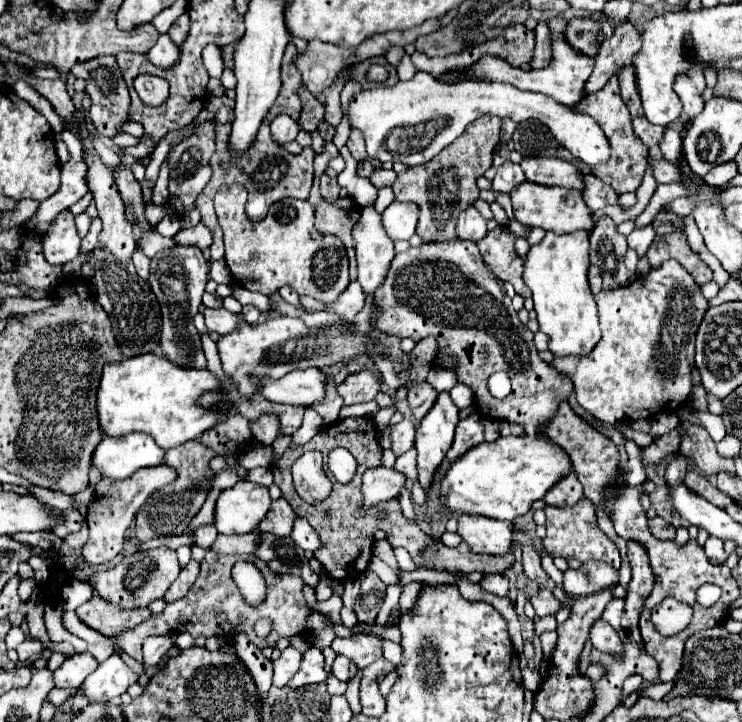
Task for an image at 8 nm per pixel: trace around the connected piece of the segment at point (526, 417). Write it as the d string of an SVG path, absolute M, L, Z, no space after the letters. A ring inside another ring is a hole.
M454 238L454 240L426 244L420 248L410 248L406 252L396 254L390 264L388 276L384 284L376 288L374 298L376 298L376 304L382 308L380 320L376 322L380 330L388 334L398 334L400 340L412 338L416 344L426 336L436 338L438 356L452 356L456 360L454 374L458 382L472 388L476 408L482 416L494 418L494 420L518 422L526 428L526 434L536 438L546 438L546 434L540 428L550 422L550 418L558 410L558 404L562 400L568 400L574 386L564 374L560 374L550 364L540 360L538 350L534 346L534 338L532 338L534 334L518 322L518 314L512 308L510 298L506 296L504 284L492 274L492 270L488 270L476 242ZM496 370L504 370L512 380L512 392L508 394L508 398L502 398L502 400L494 398L488 392L488 378Z

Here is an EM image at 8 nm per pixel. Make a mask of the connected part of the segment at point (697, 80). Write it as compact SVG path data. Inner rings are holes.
M696 64L690 70L678 74L676 82L674 82L674 92L680 96L682 100L682 116L678 118L678 128L682 130L686 126L688 120L696 118L700 114L700 110L704 108L704 100L702 100L702 90L706 88L704 82L704 74L702 74L702 66Z

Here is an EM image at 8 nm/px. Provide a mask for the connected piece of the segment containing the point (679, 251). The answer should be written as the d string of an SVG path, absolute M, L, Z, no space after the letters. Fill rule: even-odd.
M676 232L676 234L664 234L664 236L656 236L654 244L648 250L648 260L652 266L658 266L660 262L668 260L668 258L676 258L692 276L694 280L702 286L706 282L712 280L712 270L708 268L706 262L700 260L698 254L694 254L686 242L686 236Z

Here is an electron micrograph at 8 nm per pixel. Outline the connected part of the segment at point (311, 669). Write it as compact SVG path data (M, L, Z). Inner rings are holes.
M308 648L302 656L302 664L300 670L292 676L292 680L288 682L290 688L300 688L300 686L308 686L308 684L318 684L326 680L326 672L324 672L324 656L318 648Z

